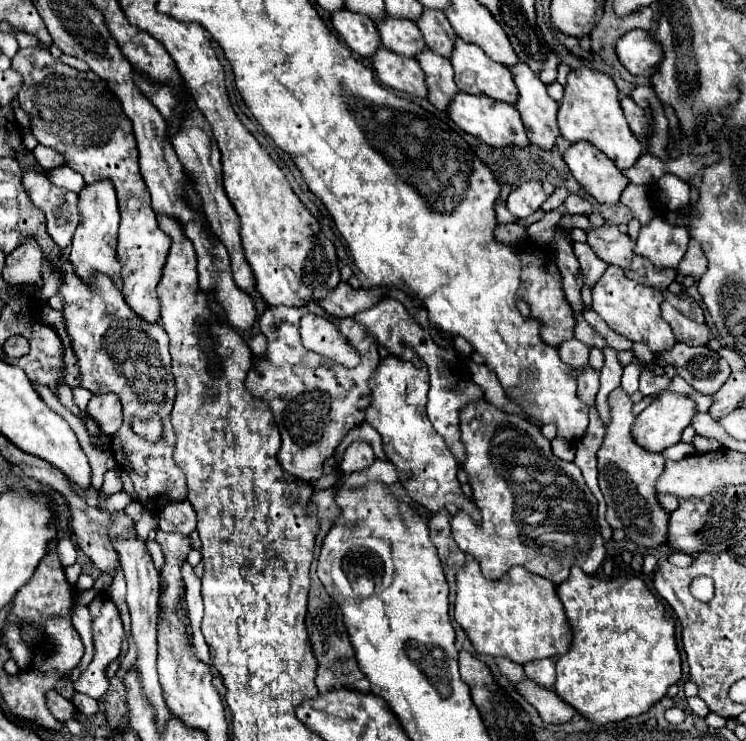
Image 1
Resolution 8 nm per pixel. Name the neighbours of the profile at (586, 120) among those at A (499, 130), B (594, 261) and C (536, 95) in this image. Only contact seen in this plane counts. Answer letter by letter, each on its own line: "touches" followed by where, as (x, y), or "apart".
A: apart
B: apart
C: touches (556, 119)

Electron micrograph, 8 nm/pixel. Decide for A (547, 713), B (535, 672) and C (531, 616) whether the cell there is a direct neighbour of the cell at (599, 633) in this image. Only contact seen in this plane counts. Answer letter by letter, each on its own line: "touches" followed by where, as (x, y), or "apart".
A: touches (564, 700)
B: touches (556, 673)
C: touches (566, 619)

